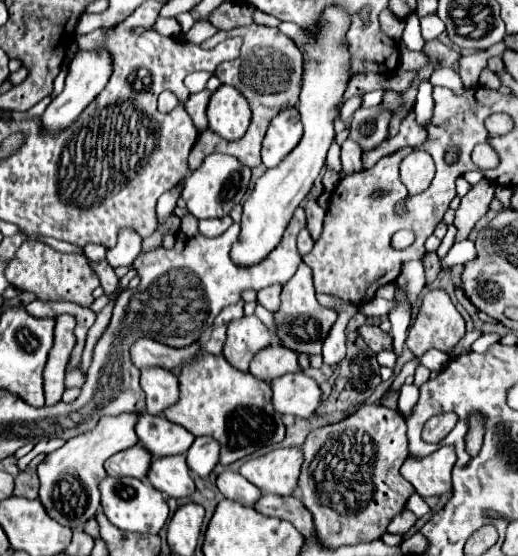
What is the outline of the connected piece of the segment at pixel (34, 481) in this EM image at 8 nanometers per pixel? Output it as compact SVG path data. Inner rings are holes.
M39 454L35 456L29 466L19 472L19 476L15 478L15 492L13 496L21 496L21 498L27 498L27 500L35 500L37 498L37 492L39 492L39 478L37 478L37 466L39 462L45 458L45 454Z

